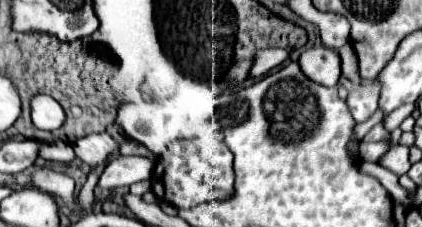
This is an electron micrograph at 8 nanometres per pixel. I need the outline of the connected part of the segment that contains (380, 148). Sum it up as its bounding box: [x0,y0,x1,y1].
[360,143,388,161]

